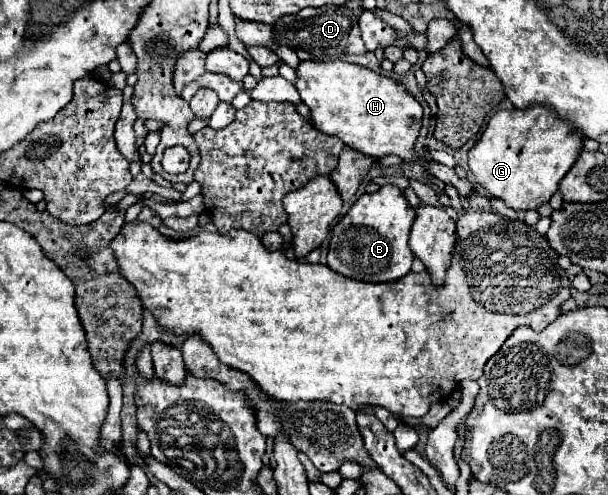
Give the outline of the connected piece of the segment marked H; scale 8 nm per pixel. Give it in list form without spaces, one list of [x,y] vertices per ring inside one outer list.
[[[337,59],[301,61],[295,73],[301,101],[311,109],[311,121],[321,133],[335,135],[347,147],[371,157],[393,153],[405,161],[415,161],[413,147],[421,129],[423,109],[401,83]]]

